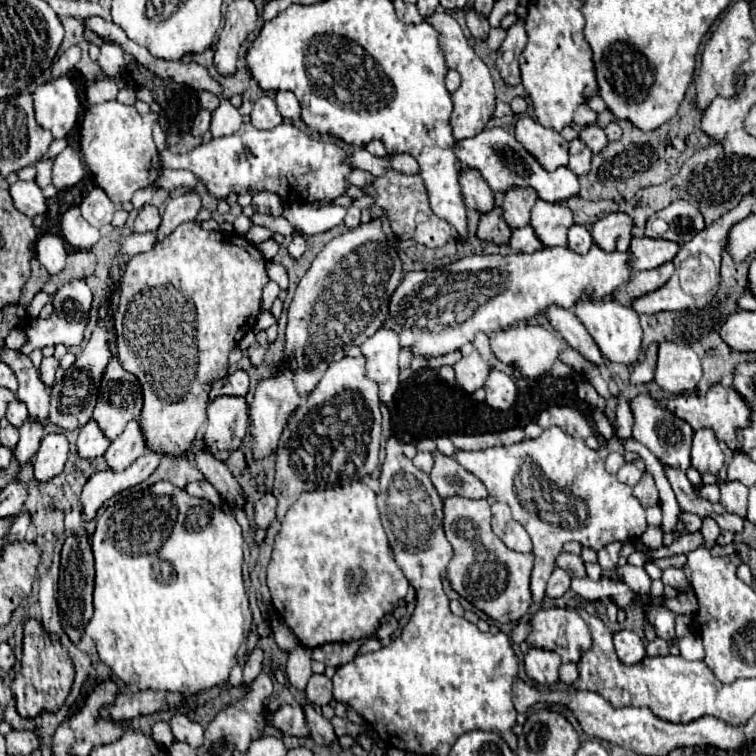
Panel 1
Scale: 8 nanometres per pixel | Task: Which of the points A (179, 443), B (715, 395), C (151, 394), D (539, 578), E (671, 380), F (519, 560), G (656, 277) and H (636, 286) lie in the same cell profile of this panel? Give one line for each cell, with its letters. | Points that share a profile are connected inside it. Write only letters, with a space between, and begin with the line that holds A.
A C
B
D
E
F
G H

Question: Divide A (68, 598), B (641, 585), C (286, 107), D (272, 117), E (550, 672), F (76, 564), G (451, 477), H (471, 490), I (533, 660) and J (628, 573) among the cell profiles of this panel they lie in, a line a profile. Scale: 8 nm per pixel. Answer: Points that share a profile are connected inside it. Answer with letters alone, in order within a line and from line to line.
A F
B J
C
D
E I
G H

